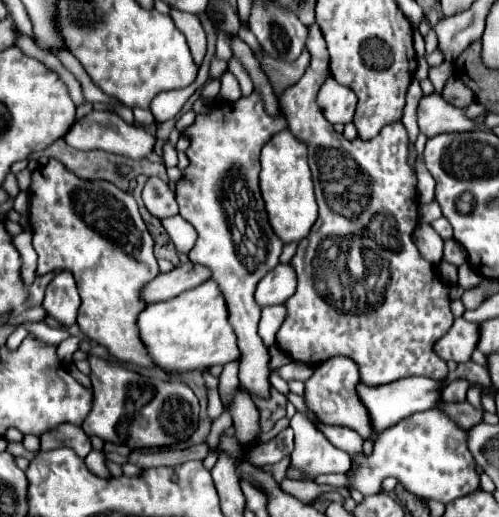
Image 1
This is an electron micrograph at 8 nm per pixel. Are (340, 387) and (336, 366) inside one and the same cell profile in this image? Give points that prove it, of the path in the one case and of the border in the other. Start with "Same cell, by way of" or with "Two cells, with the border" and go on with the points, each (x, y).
Same cell, by way of (335, 377)

